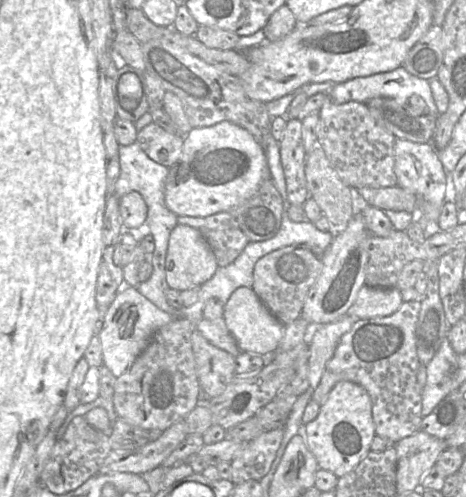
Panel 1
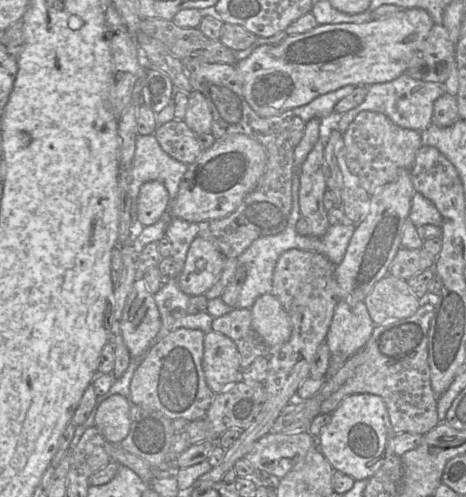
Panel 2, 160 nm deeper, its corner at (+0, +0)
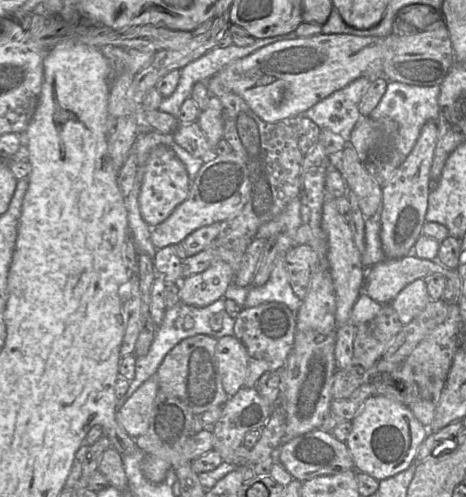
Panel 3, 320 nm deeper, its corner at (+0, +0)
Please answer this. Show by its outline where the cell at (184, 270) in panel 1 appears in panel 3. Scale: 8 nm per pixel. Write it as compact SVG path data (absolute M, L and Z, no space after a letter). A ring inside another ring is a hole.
M215 261L203 272L183 279L179 284L179 297L188 305L208 306L223 297L234 276L229 264Z

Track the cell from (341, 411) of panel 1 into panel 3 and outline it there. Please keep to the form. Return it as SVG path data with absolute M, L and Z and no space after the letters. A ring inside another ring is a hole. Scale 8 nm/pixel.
M383 395L367 398L351 424L345 444L352 456L354 469L379 481L406 470L429 433L405 405Z

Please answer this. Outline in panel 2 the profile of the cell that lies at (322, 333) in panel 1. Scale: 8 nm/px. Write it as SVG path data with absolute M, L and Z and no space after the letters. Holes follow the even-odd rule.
M339 300L325 339L331 354L326 379L364 347L374 326L363 301Z

